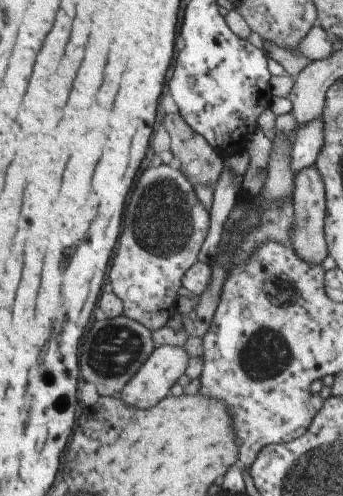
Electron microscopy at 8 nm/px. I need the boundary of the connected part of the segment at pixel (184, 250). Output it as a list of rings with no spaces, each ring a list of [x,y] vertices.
[[[164,163],[144,170],[132,188],[134,192],[130,194],[124,210],[124,228],[108,278],[113,293],[122,299],[123,314],[152,332],[166,325],[171,315],[177,312],[178,289],[182,286],[186,271],[198,261],[198,252],[208,234],[210,213],[196,197],[195,189],[183,170],[176,170]]]

